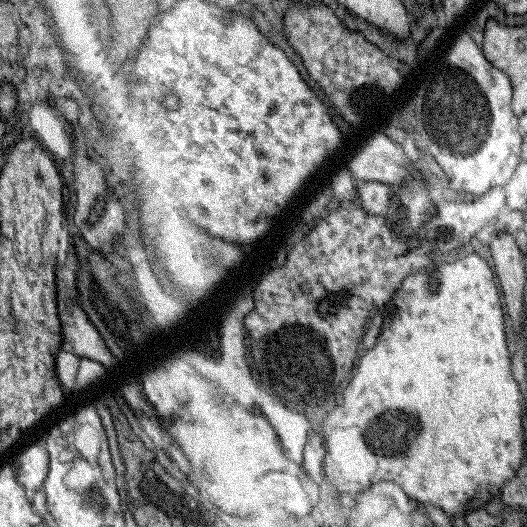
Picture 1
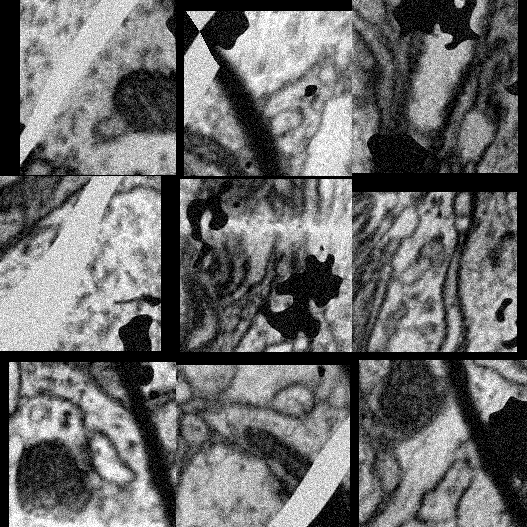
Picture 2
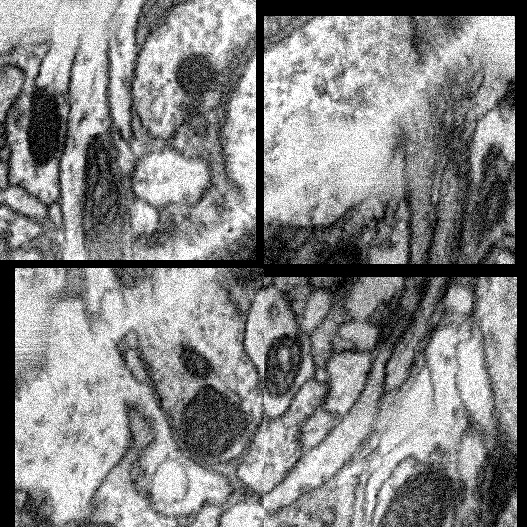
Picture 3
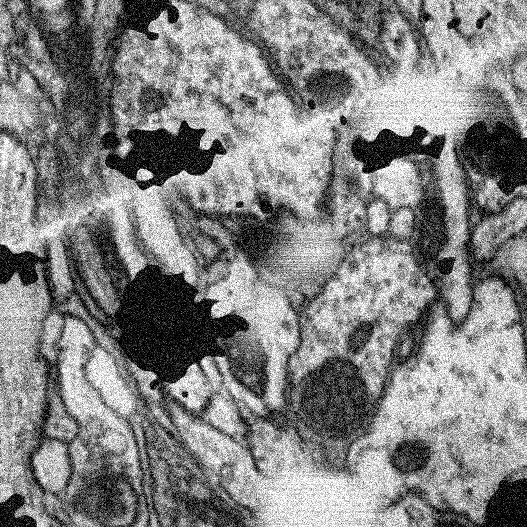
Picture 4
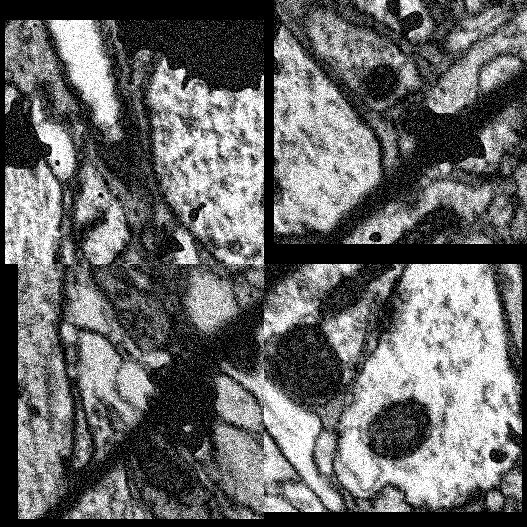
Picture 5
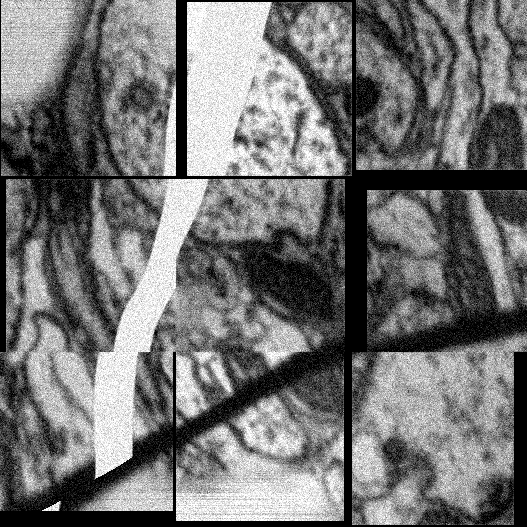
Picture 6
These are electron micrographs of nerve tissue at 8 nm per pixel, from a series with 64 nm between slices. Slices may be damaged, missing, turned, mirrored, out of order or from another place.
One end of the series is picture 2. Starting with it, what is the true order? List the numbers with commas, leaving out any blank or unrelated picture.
2, 5, 1, 4, 6, 3

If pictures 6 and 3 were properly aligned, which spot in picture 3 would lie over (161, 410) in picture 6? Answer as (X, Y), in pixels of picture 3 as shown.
(368, 420)

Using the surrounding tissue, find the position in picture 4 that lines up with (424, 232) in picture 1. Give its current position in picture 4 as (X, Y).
(452, 251)

